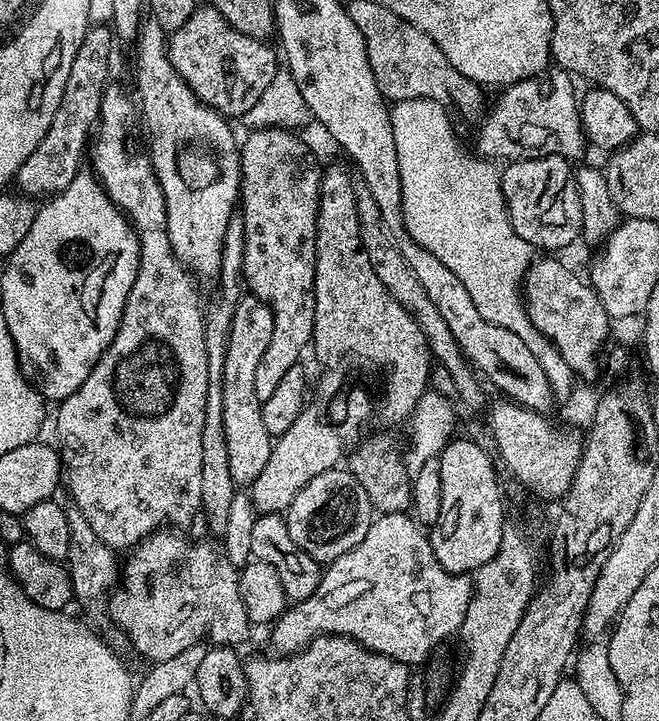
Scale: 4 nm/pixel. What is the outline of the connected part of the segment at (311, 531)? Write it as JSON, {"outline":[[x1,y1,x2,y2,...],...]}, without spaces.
{"outline":[[339,466,318,474,294,498,286,513,290,538,298,542,310,558,327,566,342,554,354,550,370,530,374,519,374,509,362,482,351,471]]}

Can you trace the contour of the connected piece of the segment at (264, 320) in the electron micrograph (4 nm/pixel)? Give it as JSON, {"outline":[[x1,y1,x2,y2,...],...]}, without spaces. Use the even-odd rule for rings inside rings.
{"outline":[[241,295,230,326,226,366,222,372,222,426,226,434,226,450,230,454,230,474,237,486,250,486,272,453,274,437,262,422,262,401,258,394,254,394,256,372,262,362,262,354,266,354,266,346,270,346,272,335,274,314,270,305,254,295]]}

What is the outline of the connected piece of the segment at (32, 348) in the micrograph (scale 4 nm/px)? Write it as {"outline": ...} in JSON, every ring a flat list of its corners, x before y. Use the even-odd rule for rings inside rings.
{"outline":[[81,170,74,178,74,182,70,182,70,186,66,186,66,190,51,197,45,204,48,205,39,209,35,222,26,234,24,241,12,251,11,256,7,257,6,264,8,266,4,270,2,280,2,304,4,306,2,314,7,318,8,329,12,334,12,341,16,343,17,353,21,357,29,356,33,366,40,371,40,380,44,383,43,395,49,401,59,402,65,400,70,394,74,394,74,390,78,390,82,386,82,382,86,382,86,378,99,362,100,356,112,345,112,340,115,339,116,332,120,329,128,295,134,286,136,276,140,273,140,238,128,217,120,211,120,205,109,196,103,184,91,171]]}

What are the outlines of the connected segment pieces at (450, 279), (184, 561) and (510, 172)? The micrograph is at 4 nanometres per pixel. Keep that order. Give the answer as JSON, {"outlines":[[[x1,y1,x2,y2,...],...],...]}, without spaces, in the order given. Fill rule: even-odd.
{"outlines":[[[404,234,402,238,399,237,398,243,400,253,406,258,410,268,414,270,414,276,422,282,426,294,430,294,430,300,434,302,434,306,438,306,442,318,446,318,450,332,454,334,460,349,463,350,469,364,476,369,477,373,484,378,488,376,496,387,504,391,501,393,504,393,510,400,520,404,523,408,531,408,533,412,541,414,551,413,552,404,554,405,552,387,546,378,546,370,542,370,542,366,538,362,538,358,534,358,530,346,526,346,526,342,522,342,522,338,518,338,518,334,514,334,509,328,492,324,486,318,482,318,482,314,478,314,478,306,474,306,474,298,470,298,470,290,466,290,466,286,462,286,462,282,458,282,454,270,450,270,450,266,446,266,442,260,434,258,434,254,430,254,430,250,425,245,414,243,411,235,408,234]],[[157,530,152,533,146,540,141,540,139,545,131,549,130,555,132,556,128,560,128,565,123,565,122,579,119,581,118,587,107,597,106,603,108,603,108,612,112,615,112,620,121,628,122,631,128,635,130,643,136,647,136,652,140,656,145,656,148,662,157,662,166,660,168,658,174,658,176,654,182,653,183,650,187,650,190,646,199,643,208,632,212,635,211,643,216,646,237,646,248,636,248,631,253,630,254,624,248,619,246,606,242,602,242,594,239,593,239,575,237,569,232,566,231,562,225,558,225,555,218,551,215,552,211,548,208,542,193,542,191,539,181,537,176,530]],[[539,156,533,160,519,159,502,172,504,201,516,233,533,249,564,248,576,240,585,227,574,168,563,156]]]}

